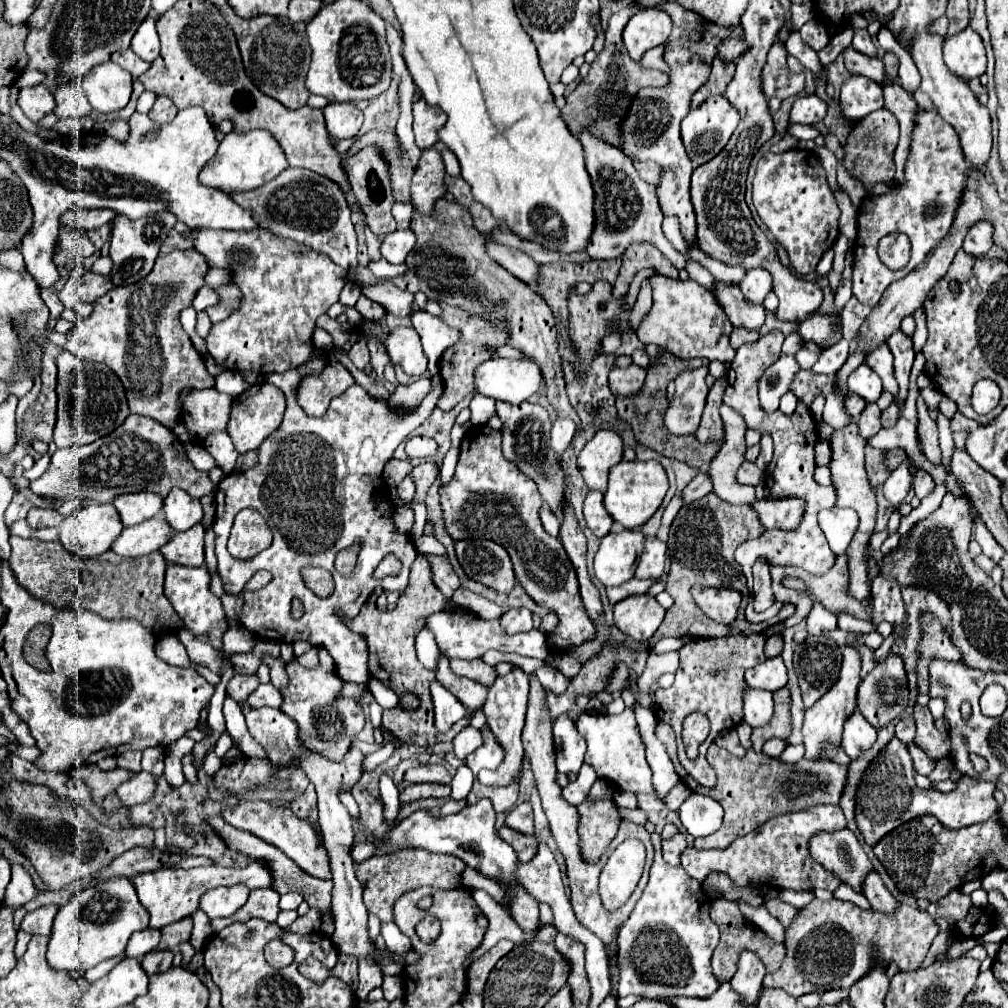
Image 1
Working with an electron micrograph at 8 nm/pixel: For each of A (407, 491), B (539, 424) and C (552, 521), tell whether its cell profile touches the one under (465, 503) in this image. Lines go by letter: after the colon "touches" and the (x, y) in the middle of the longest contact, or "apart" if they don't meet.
A: apart
B: touches (519, 468)
C: touches (543, 525)

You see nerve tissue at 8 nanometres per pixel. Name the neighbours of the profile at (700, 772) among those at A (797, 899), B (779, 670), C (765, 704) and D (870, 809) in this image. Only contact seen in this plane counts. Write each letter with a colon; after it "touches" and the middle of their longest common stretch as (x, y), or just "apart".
A: apart
B: touches (751, 667)
C: touches (742, 703)
D: apart

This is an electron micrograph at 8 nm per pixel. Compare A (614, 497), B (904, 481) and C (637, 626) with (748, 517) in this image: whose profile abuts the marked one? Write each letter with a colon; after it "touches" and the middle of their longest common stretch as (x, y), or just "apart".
A: apart
B: apart
C: touches (657, 627)

